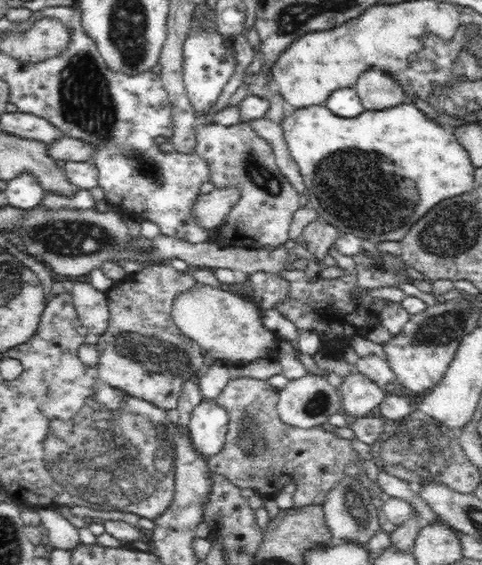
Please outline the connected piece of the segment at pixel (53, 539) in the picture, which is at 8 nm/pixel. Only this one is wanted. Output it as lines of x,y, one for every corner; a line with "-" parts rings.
35,507
41,523
46,527
48,547
56,549
74,549
81,543
80,535
76,527
60,516
60,510
56,507

